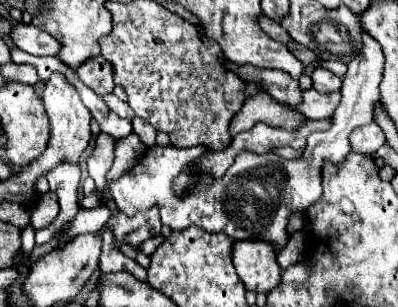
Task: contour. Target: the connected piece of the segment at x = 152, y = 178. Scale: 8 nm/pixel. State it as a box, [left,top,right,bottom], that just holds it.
[108,33,382,247]

